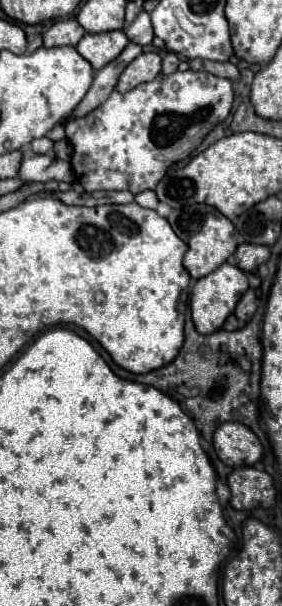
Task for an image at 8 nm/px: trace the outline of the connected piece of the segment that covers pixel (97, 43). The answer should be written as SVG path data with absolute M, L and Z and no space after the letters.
M110 30L98 34L86 32L80 44L76 44L76 50L98 70L108 62L112 62L126 48L128 42L130 40L124 34L124 30Z

